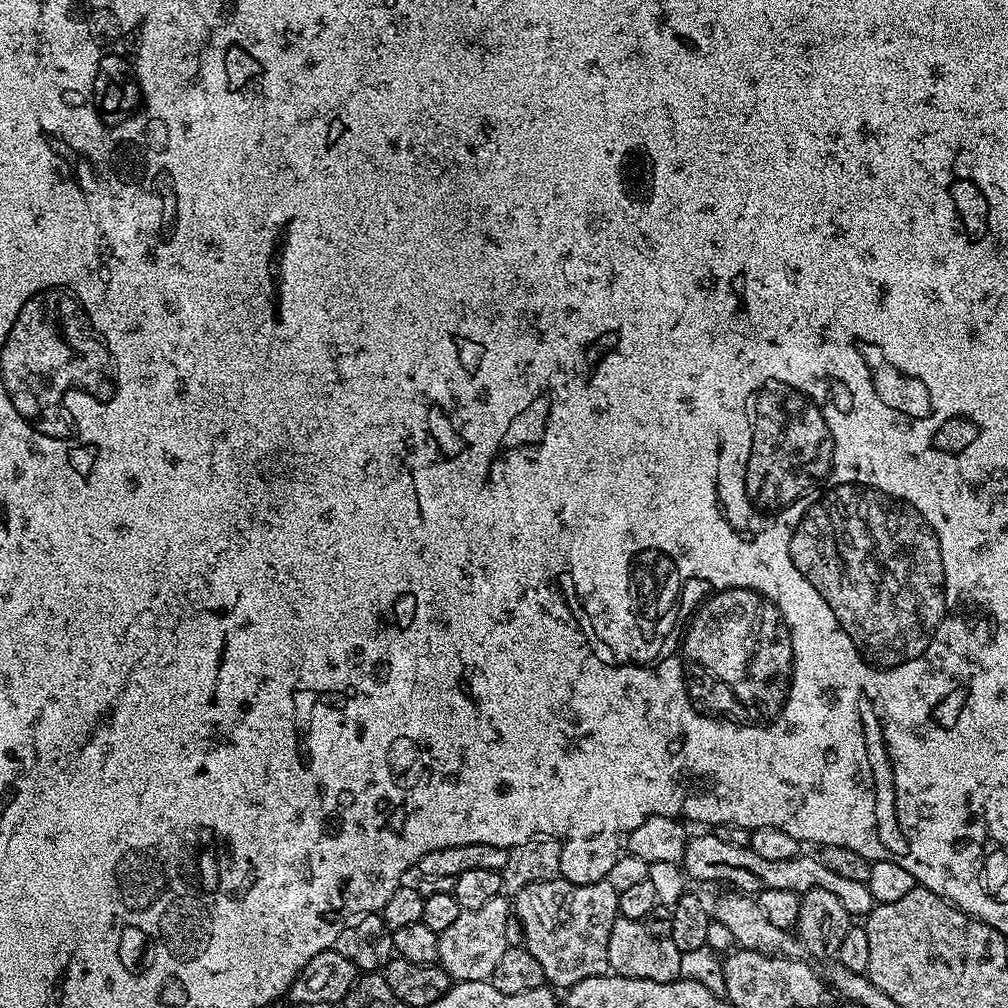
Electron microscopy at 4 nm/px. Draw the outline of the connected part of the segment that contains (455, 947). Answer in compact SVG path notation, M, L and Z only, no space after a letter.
M498 895L486 906L478 910L462 910L447 930L438 935L438 964L453 981L478 982L491 981L494 970L498 966L502 954L510 946L508 940L508 916L510 920L510 904L504 901L503 895Z

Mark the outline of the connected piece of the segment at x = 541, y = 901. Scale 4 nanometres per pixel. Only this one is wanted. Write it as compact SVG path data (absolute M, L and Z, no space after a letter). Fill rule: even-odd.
M557 878L526 886L514 896L514 916L520 919L520 928L524 931L523 947L534 954L534 958L538 958L545 981L560 990L573 988L586 978L609 975L610 930L614 930L614 922L619 915L620 894L614 890L614 886L608 884L607 879L590 885L576 885Z

